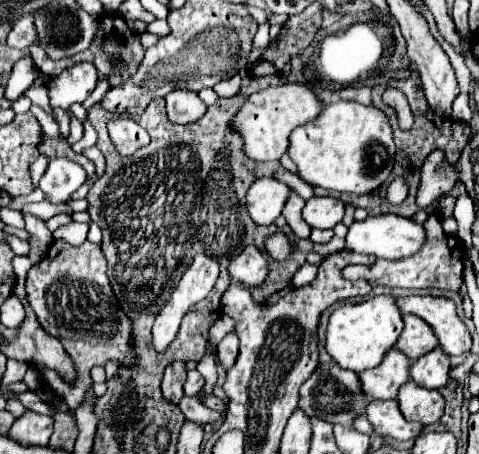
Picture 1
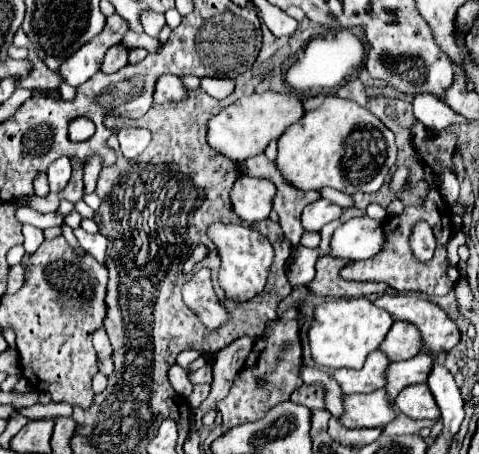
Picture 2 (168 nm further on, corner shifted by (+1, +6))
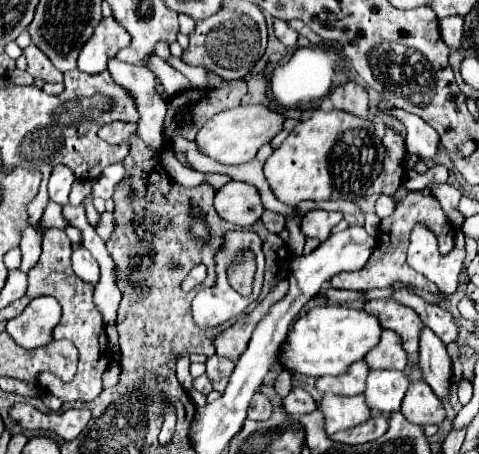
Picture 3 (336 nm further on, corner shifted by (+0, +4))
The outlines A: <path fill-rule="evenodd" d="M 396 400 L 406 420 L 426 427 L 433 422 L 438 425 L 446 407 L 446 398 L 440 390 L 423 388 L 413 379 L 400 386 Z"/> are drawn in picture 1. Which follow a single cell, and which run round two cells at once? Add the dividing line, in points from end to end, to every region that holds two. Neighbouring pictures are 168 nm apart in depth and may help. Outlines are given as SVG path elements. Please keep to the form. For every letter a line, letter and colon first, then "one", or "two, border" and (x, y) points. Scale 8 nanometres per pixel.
A: one

